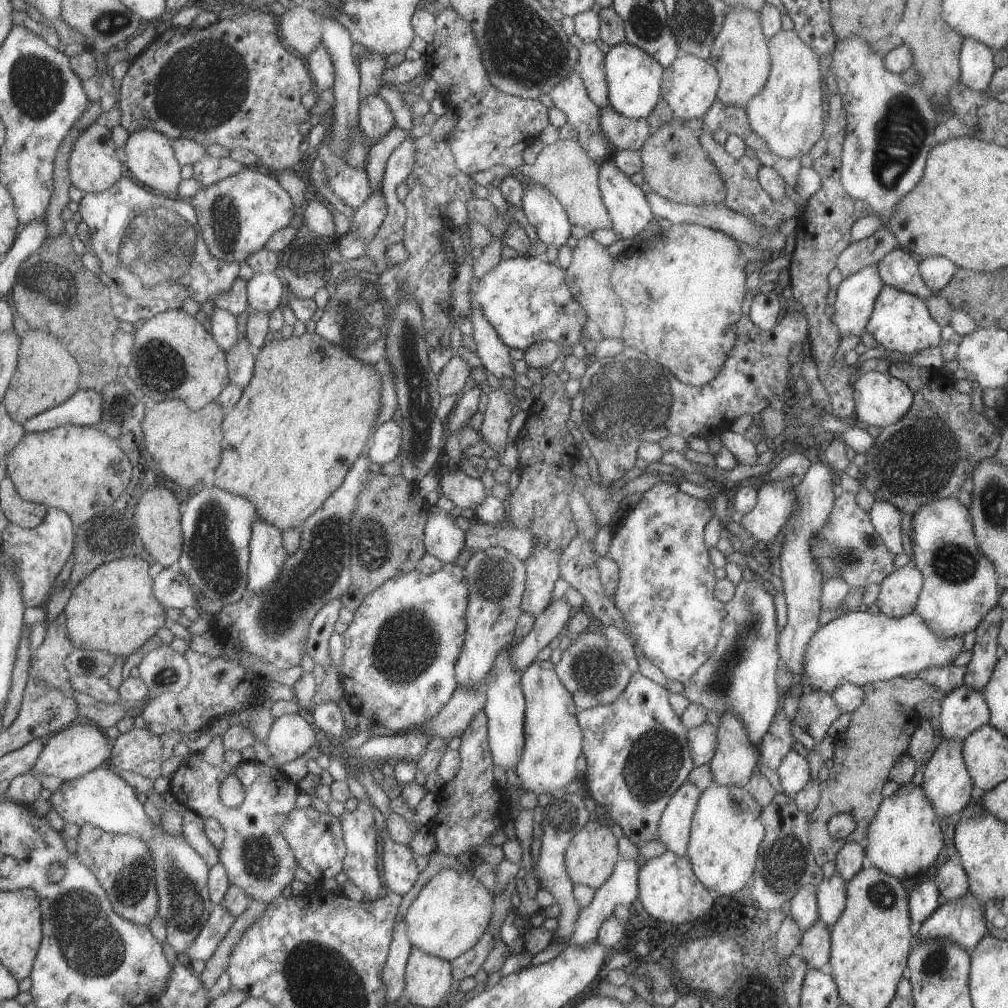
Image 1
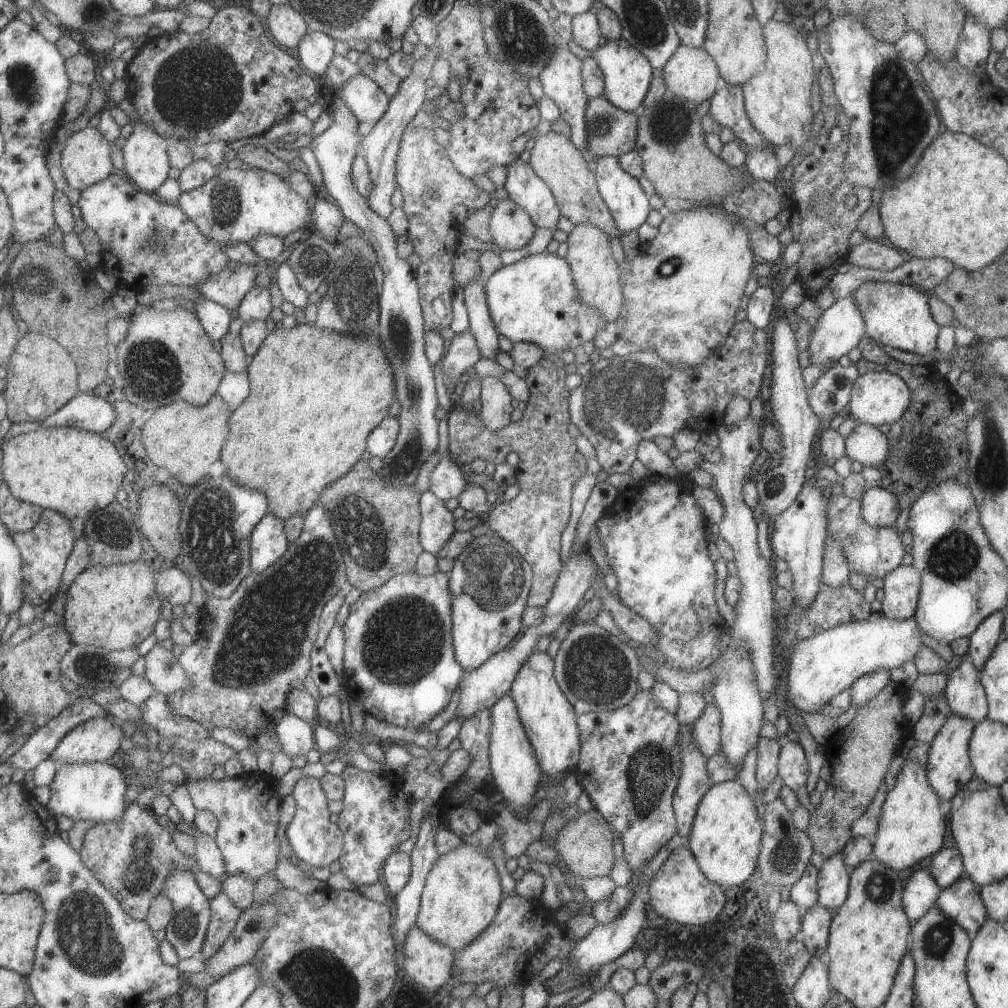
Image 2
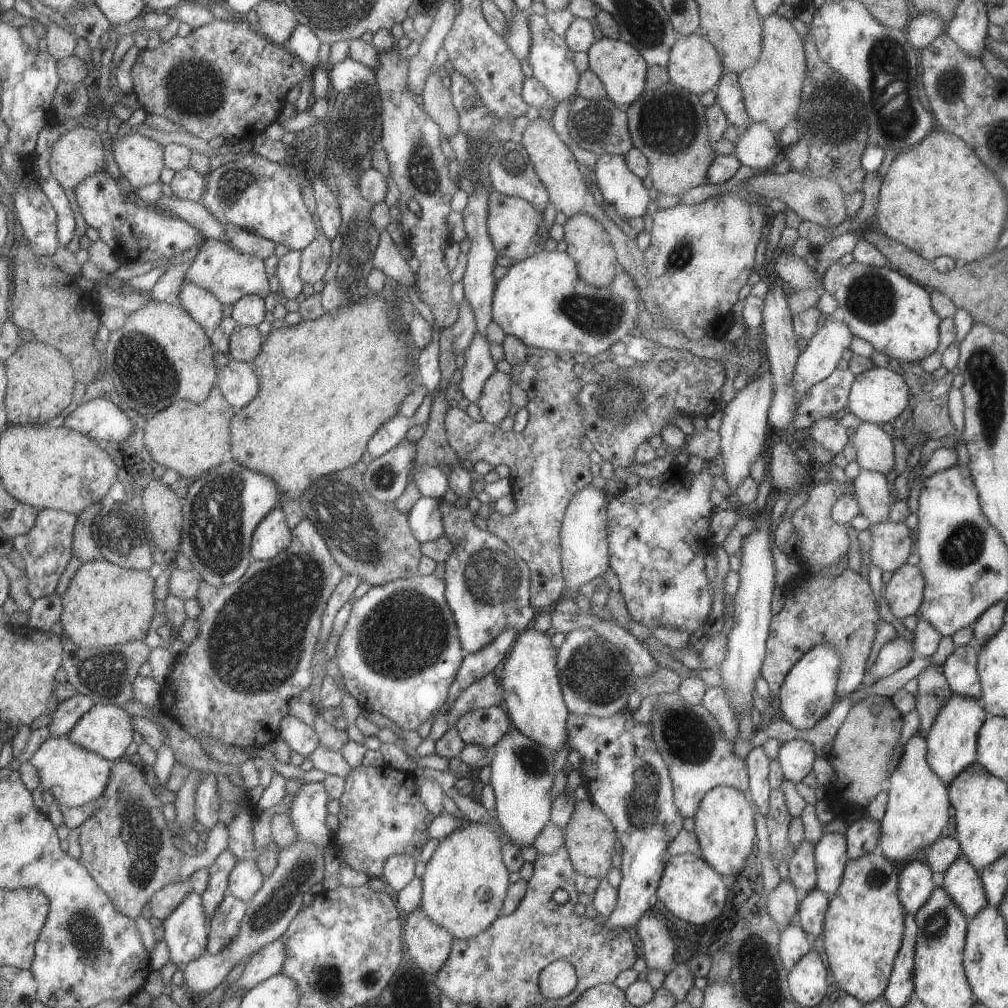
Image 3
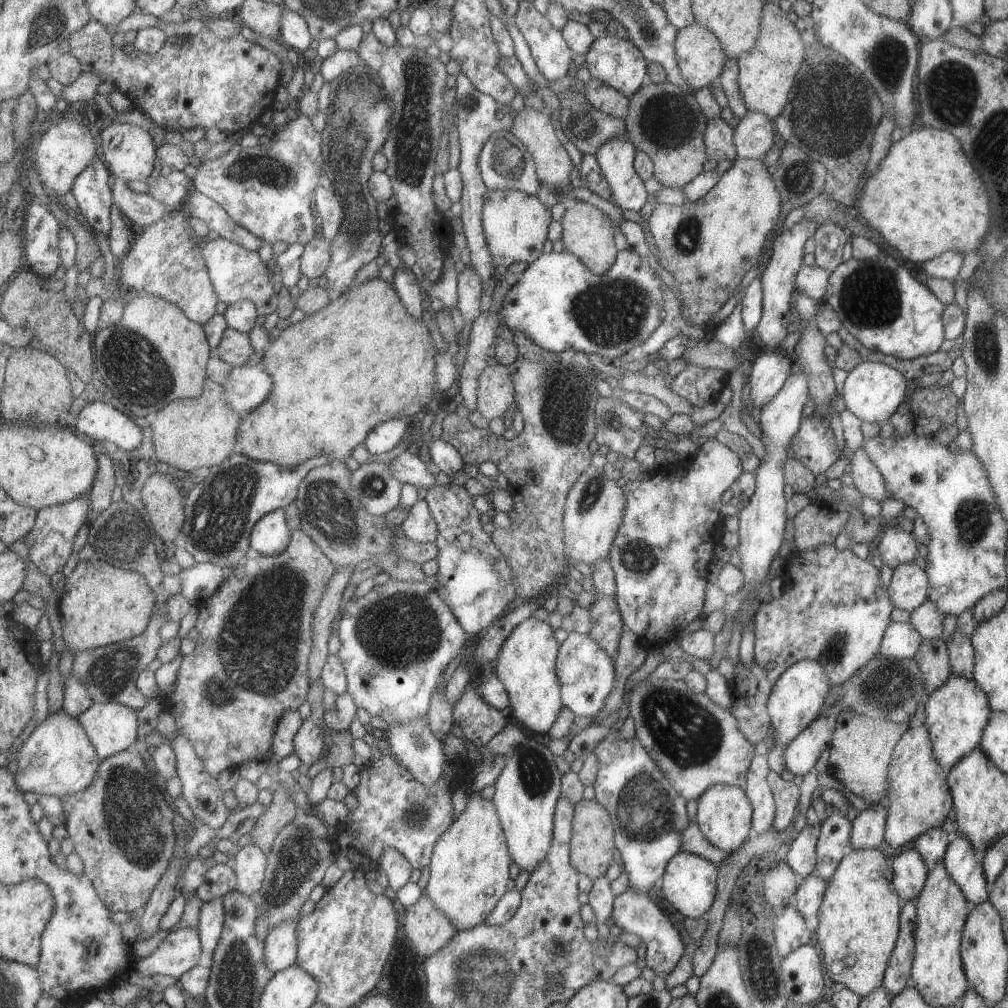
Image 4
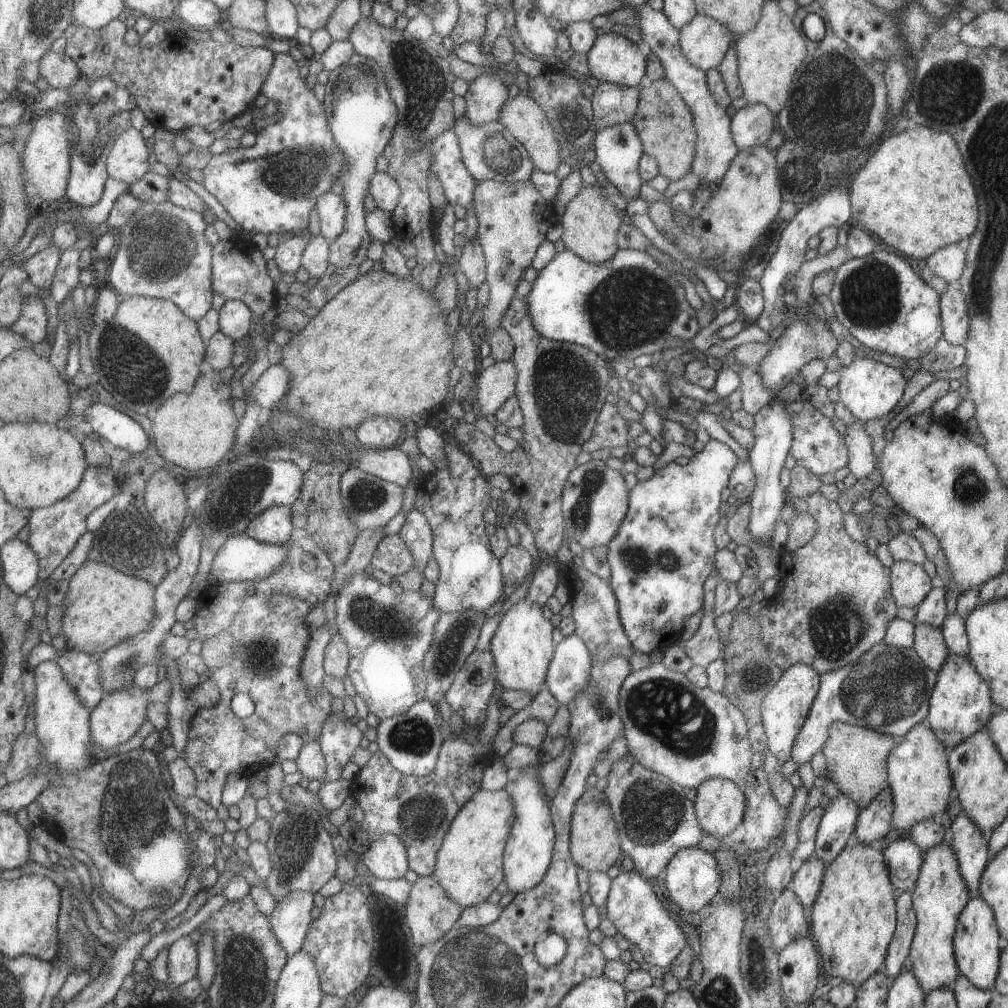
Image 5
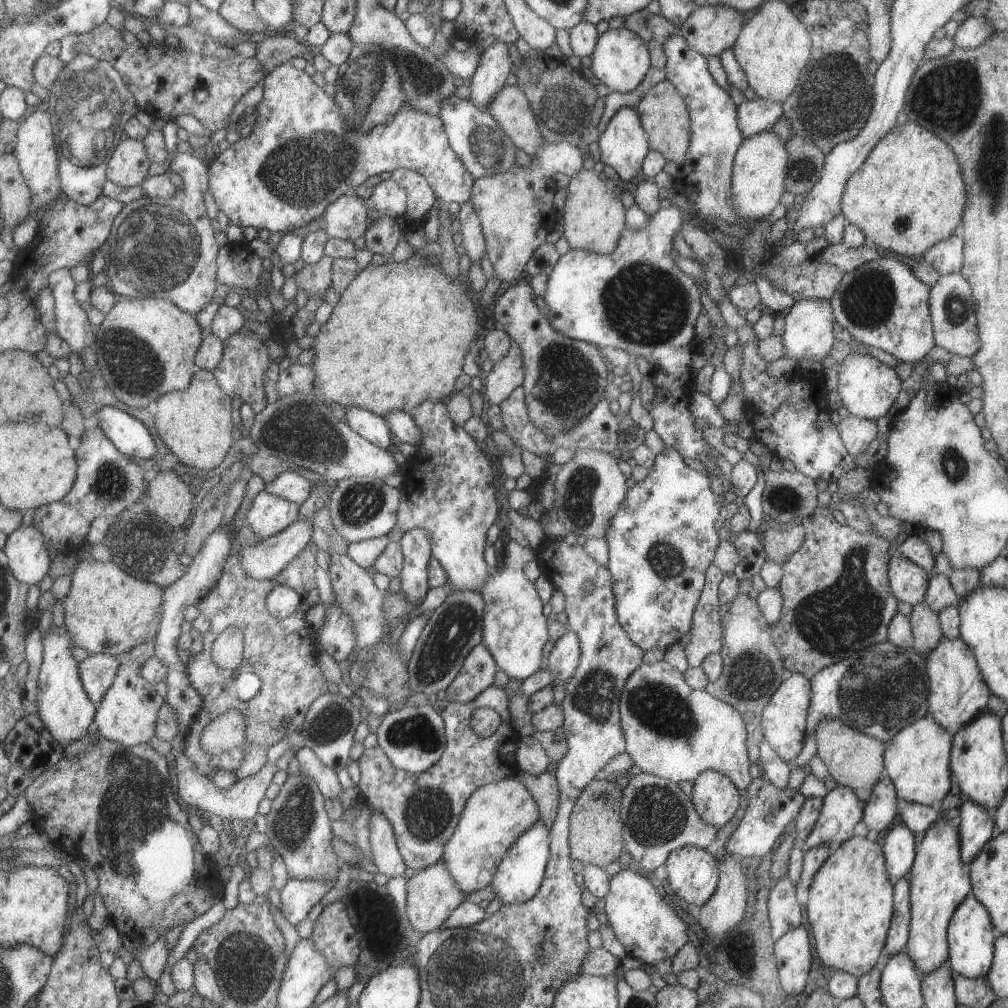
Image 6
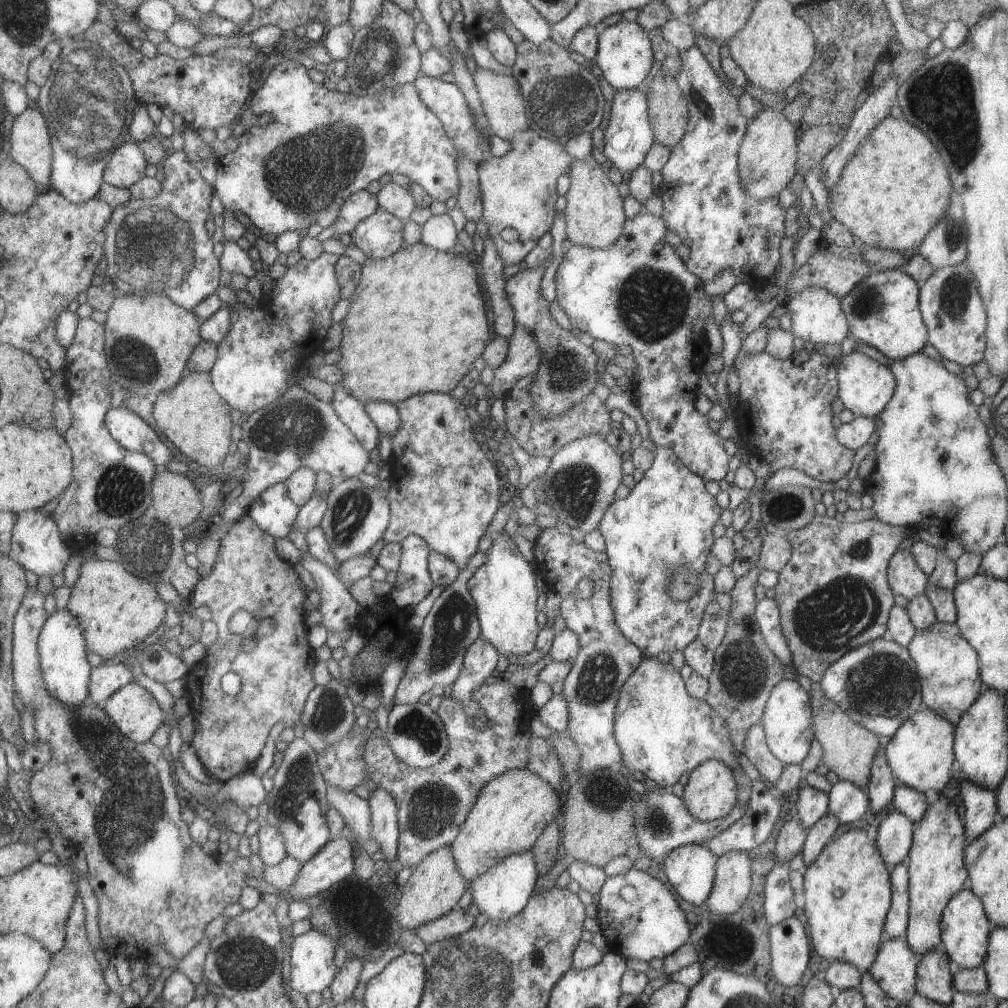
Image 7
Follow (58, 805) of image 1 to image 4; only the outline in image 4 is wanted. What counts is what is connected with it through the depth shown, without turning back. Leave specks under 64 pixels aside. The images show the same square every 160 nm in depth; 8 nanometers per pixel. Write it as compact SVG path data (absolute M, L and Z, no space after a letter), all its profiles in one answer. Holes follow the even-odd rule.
M59 708L57 714L50 710L48 717L36 727L17 753L17 784L19 790L41 795L65 798L83 792L95 782L104 761L87 736L79 718ZM198 928L170 932L156 952L139 960L137 970L146 976L168 975L179 983L180 979L199 964L203 946Z

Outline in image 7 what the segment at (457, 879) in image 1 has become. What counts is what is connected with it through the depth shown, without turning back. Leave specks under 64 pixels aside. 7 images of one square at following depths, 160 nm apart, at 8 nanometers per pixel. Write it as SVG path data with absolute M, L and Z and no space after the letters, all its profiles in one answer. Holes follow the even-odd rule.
M507 770L487 782L479 790L475 804L449 846L463 880L469 884L509 854L529 850L559 810L557 791L529 770Z

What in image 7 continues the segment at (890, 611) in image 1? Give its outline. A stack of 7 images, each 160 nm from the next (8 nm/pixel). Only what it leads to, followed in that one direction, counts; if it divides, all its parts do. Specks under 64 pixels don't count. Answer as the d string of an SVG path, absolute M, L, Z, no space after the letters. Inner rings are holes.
M897 550L889 558L886 580L894 595L901 595L907 601L924 593L928 584L909 550Z

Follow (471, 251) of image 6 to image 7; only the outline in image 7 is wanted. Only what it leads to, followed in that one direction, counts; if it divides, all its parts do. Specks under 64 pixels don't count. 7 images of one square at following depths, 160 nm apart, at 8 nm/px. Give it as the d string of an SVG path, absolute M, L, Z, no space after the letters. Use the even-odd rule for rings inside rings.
M456 152L457 175L459 176L459 192L456 196L456 207L461 210L465 220L477 224L482 220L481 194L476 164L471 160L465 160L461 152Z

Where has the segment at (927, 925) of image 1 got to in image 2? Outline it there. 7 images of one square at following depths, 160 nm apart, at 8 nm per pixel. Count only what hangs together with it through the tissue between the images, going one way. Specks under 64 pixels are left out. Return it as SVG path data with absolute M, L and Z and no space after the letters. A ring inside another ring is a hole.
M961 876L941 889L935 907L956 922L969 936L983 923L986 908L976 884L967 876Z

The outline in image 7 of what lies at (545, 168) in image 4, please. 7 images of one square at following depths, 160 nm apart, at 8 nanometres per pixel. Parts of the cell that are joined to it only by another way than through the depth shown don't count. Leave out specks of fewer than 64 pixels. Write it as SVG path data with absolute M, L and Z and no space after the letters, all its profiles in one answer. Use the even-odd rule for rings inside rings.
M477 67L472 74L472 80L474 81L479 102L481 102L483 114L487 118L488 128L492 135L511 142L515 134L519 134L519 132L530 128L526 115L526 107L524 106L519 86L513 79L513 76L496 74L495 72L491 72L491 70L483 70L483 68Z

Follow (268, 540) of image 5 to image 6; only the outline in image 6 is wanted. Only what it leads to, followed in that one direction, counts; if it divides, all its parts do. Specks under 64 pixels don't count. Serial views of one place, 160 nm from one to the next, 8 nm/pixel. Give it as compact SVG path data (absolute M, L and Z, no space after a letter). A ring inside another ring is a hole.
M263 490L252 502L247 524L253 528L253 539L261 540L283 533L299 520L300 506L297 503Z

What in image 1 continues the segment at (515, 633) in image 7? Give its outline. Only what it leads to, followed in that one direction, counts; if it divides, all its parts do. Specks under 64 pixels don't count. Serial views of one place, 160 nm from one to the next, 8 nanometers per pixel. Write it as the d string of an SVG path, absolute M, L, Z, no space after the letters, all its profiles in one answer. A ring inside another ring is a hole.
M534 660L520 672L519 681L524 696L524 747L514 772L521 788L556 798L563 787L575 778L575 760L582 749L582 732L576 717L577 710L572 696L559 682L554 673L554 664Z

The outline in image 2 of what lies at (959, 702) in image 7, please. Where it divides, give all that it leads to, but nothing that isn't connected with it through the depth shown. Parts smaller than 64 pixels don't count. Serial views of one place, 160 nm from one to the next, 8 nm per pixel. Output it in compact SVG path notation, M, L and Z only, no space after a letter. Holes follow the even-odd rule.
M950 713L945 722L930 742L925 764L926 777L931 788L935 790L939 800L950 800L958 788L974 777L968 755L968 742L972 735L974 722L965 717Z

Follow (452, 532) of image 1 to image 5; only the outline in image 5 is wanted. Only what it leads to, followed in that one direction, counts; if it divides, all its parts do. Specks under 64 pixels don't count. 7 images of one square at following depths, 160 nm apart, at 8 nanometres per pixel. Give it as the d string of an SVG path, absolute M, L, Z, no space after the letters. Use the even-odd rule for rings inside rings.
M413 508L406 513L398 536L413 556L414 569L422 572L427 560L432 558L433 534L427 523L427 518L420 509Z

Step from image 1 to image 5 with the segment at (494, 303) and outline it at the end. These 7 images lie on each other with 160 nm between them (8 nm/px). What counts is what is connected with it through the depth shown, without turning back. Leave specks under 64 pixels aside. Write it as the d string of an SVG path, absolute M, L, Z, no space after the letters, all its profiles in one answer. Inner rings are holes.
M627 248L618 249L601 264L589 264L566 249L556 253L537 272L531 290L523 298L531 326L543 338L583 346L603 360L634 359L665 351L673 340L689 341L701 330L695 310L685 300L683 286L661 267L647 252Z

